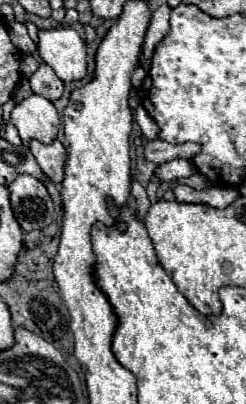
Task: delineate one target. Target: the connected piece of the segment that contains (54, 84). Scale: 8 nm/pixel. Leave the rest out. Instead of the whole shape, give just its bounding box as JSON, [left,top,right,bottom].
[30,63,64,101]

